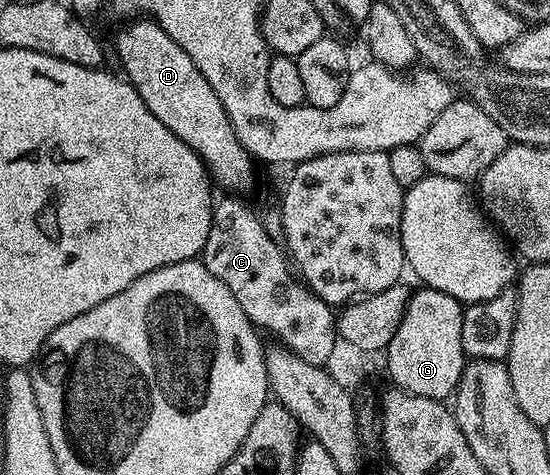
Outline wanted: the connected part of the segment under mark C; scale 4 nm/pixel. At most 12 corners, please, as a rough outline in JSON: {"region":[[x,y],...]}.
{"region":[[238,194],[215,199],[202,265],[255,328],[325,366],[335,309]]}

